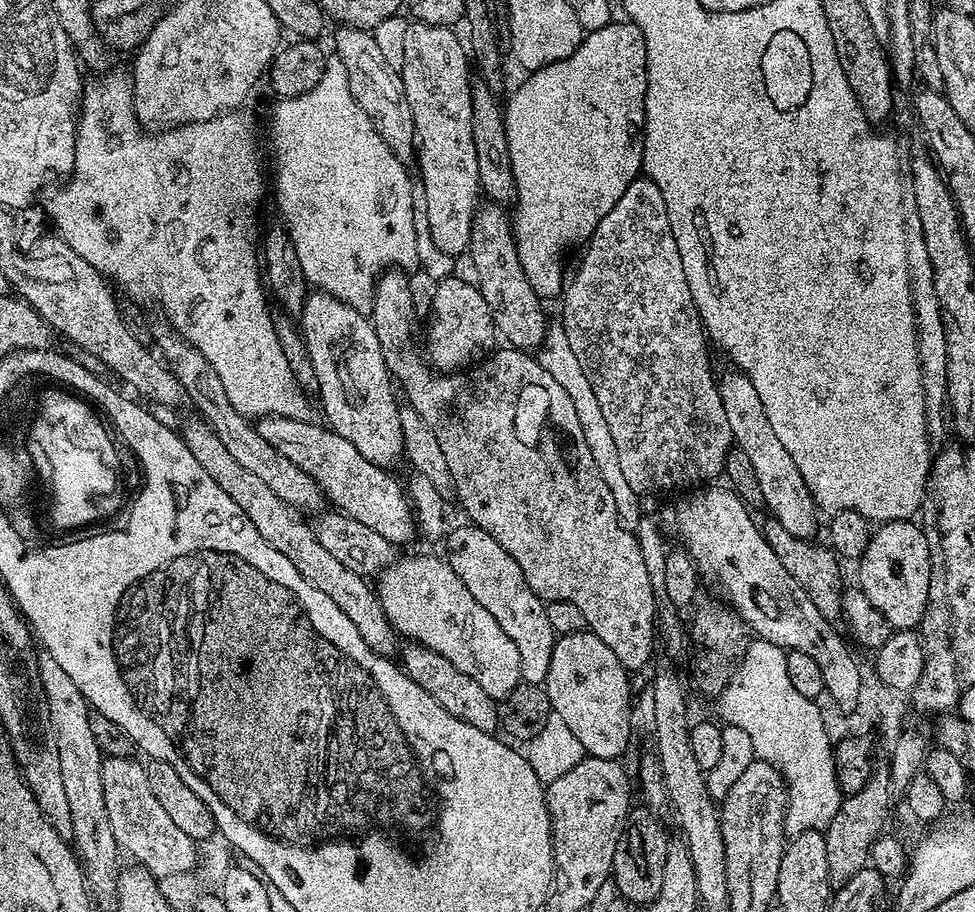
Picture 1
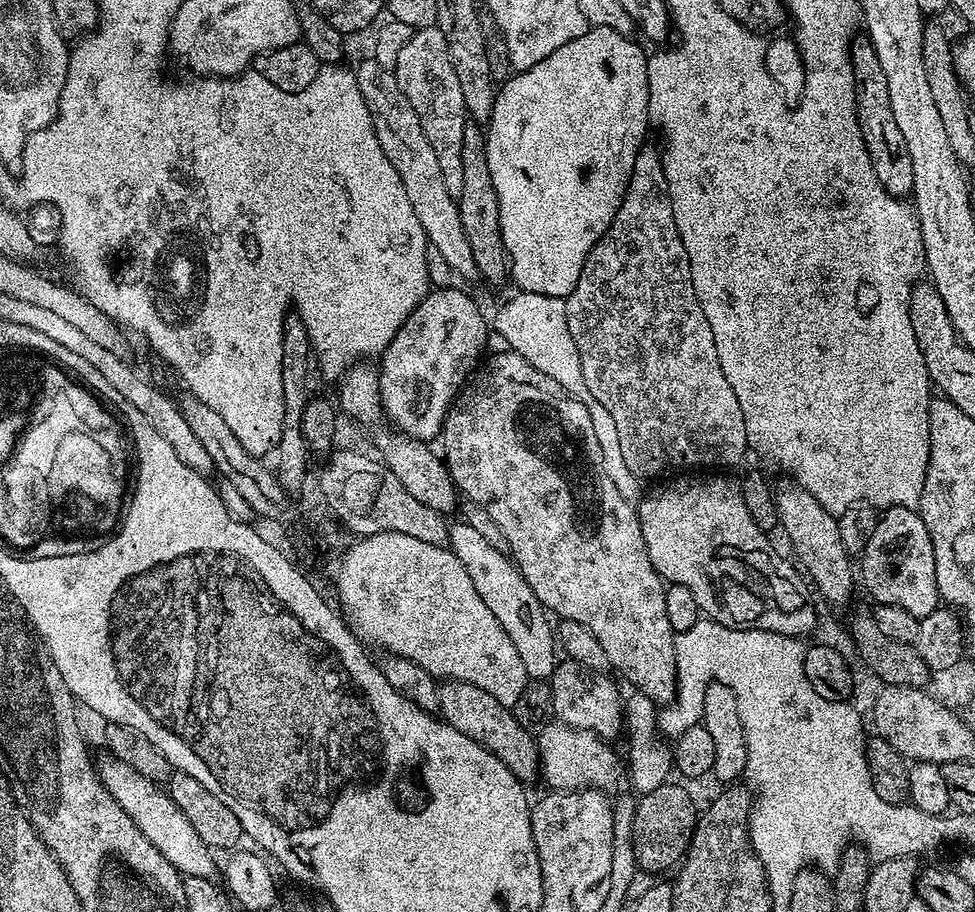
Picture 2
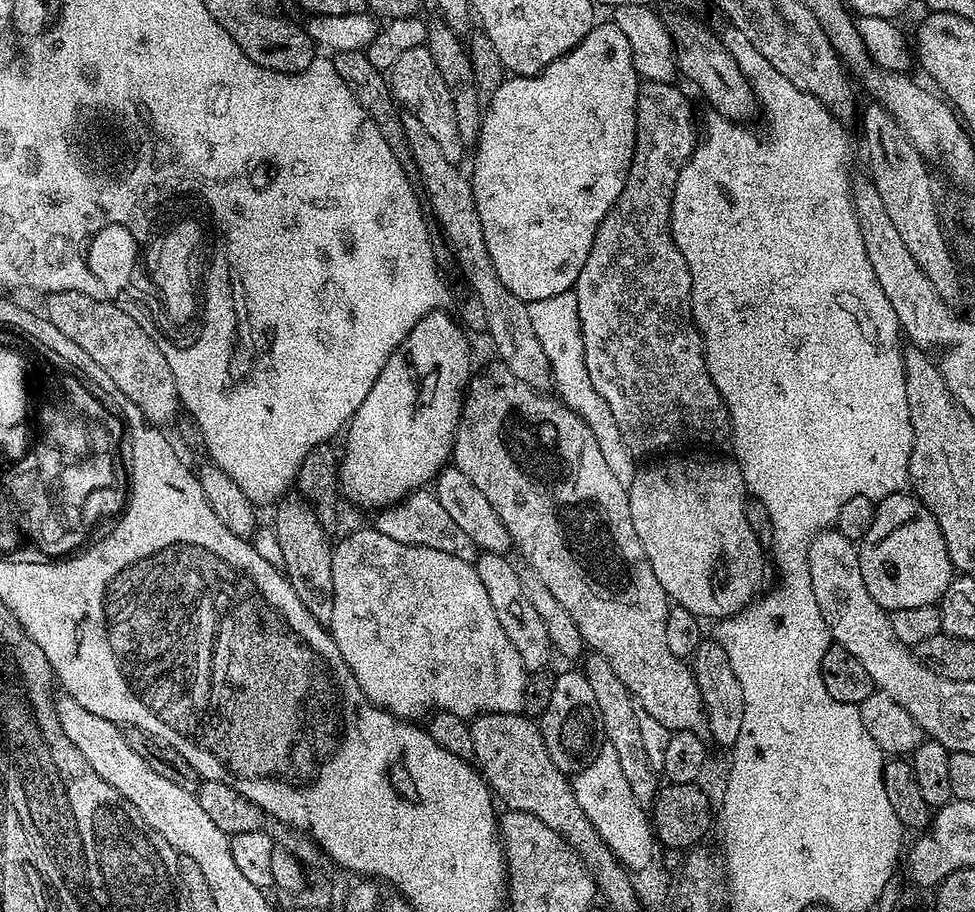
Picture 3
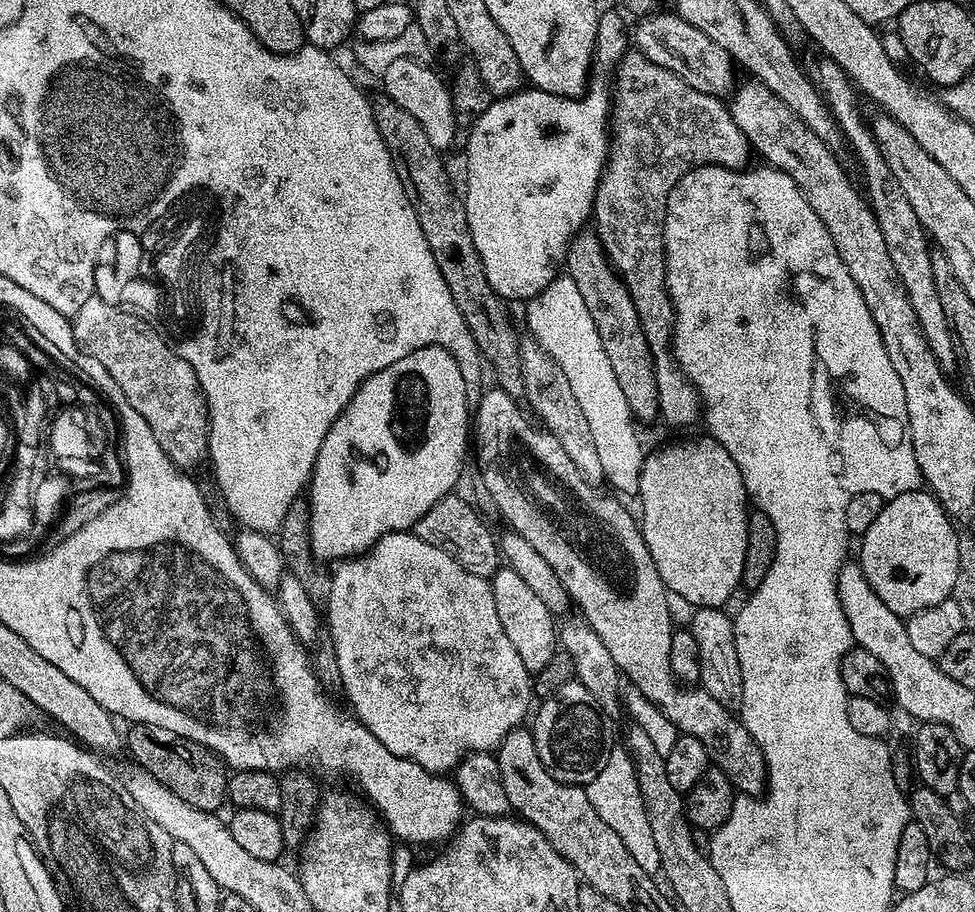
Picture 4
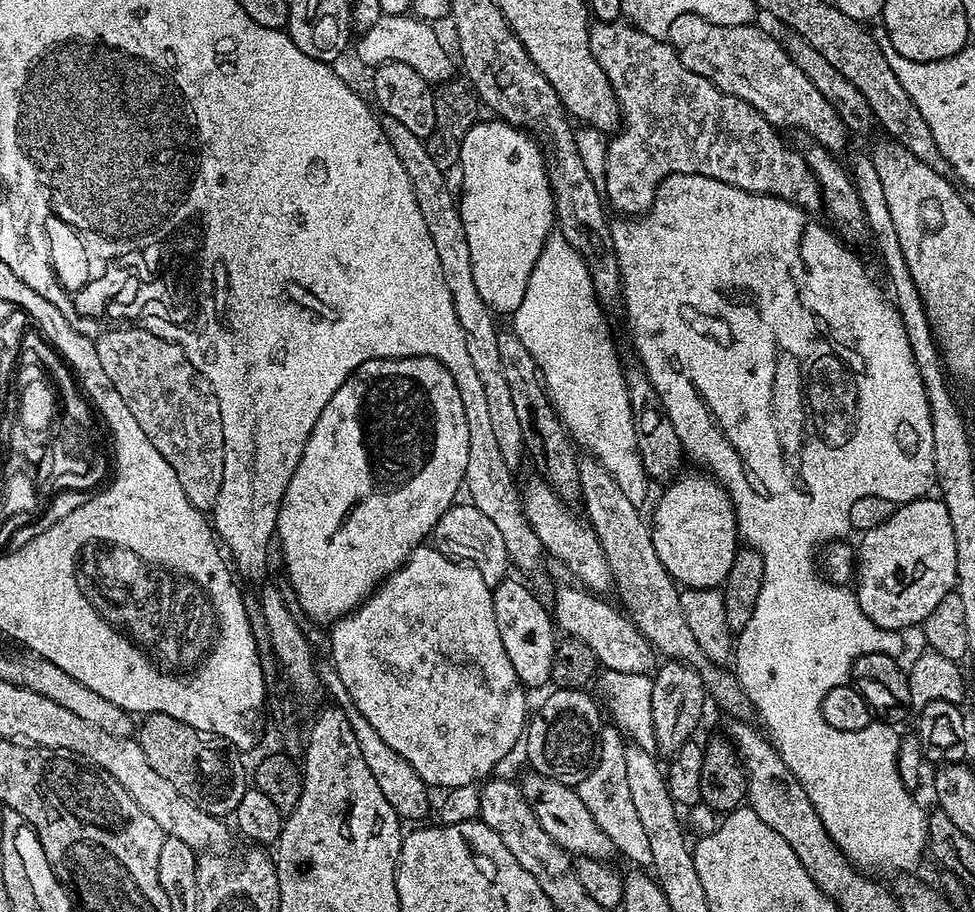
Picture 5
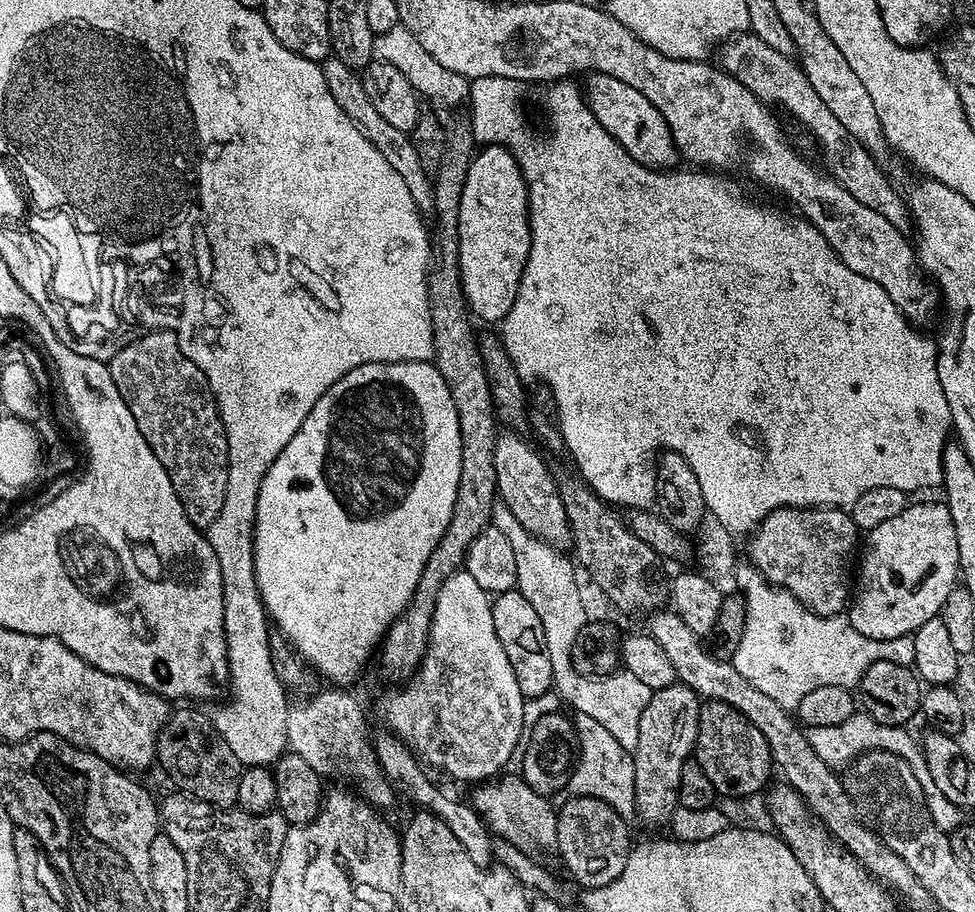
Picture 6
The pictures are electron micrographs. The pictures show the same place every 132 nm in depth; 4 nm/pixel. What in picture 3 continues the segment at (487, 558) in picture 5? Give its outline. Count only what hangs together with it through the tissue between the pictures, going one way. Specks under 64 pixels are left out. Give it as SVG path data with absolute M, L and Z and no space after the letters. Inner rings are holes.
M435 491L410 492L400 503L377 511L375 516L374 527L386 534L386 538L394 538L394 542L442 550L446 554L454 554L454 558L462 558L469 562L475 561L478 555L476 544L470 542L470 538L466 538L466 533L450 518L450 514L446 514Z

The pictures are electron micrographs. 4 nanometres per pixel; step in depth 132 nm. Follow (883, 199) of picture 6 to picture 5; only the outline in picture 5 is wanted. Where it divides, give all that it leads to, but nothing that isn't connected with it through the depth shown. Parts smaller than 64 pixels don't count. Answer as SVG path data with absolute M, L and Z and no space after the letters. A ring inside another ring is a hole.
M686 13L670 22L666 40L686 70L694 70L694 74L702 74L702 78L718 86L718 90L742 98L742 102L754 106L771 124L797 128L827 152L840 154L848 144L850 133L838 110L794 66L783 43L756 27L755 23L722 26L696 13Z

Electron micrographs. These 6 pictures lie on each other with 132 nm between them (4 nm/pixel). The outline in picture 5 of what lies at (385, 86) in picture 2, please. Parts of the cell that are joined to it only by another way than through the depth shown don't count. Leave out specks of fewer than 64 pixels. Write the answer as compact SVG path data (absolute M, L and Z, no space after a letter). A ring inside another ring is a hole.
M588 454L585 457L578 466L580 497L585 508L583 511L589 525L598 534L612 571L614 590L620 594L619 603L623 611L635 622L637 630L652 643L661 657L689 664L700 675L711 703L713 700L728 718L751 721L754 706L748 701L739 679L733 673L731 676L727 667L714 664L706 658L702 646L698 646L690 625L686 623L680 601L681 589L666 570L666 566L662 566L662 558L658 558L658 550L654 550L649 521L640 517L640 512L636 509L639 508L637 501L622 494L622 486L614 482L610 470L598 463L595 456Z

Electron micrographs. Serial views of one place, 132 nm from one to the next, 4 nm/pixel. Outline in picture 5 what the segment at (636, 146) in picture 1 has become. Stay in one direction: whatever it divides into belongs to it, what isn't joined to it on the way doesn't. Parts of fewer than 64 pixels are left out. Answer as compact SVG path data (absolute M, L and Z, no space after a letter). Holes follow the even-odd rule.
M499 118L487 119L481 119L472 124L470 130L466 130L466 138L462 138L458 168L458 173L460 172L458 207L462 222L466 226L466 243L470 245L470 262L474 266L474 287L478 290L482 302L486 302L486 306L492 309L493 313L511 314L518 310L518 306L522 306L522 298L526 298L526 286L530 282L530 270L534 270L534 266L538 262L538 254L542 254L542 246L547 242L549 236L553 235L556 223L556 200L552 197L552 187L548 181L548 167L544 165L544 154L536 137L532 133L526 132L522 128L515 128L513 124L507 124L506 121Z

